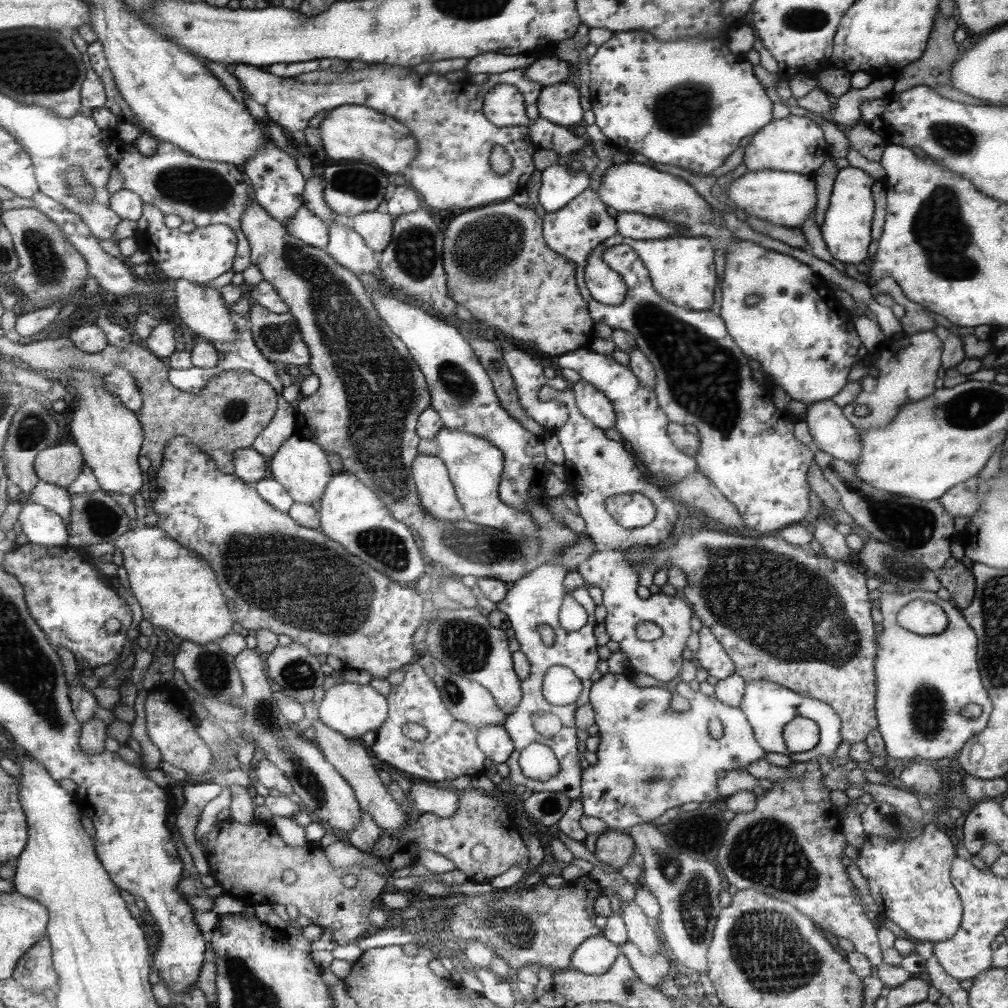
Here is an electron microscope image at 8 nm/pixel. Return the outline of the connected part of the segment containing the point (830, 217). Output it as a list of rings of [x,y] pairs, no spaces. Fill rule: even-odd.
[[[841,168],[837,172],[833,192],[829,198],[829,206],[823,214],[823,222],[819,226],[821,240],[825,242],[827,252],[843,262],[843,266],[853,264],[857,268],[867,258],[867,244],[869,240],[869,228],[871,228],[871,216],[873,216],[873,200],[871,200],[871,184],[875,180],[865,174],[859,168]]]

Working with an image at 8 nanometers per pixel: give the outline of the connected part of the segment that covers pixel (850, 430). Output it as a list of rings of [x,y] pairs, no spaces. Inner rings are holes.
[[[831,400],[811,402],[807,404],[805,416],[809,434],[819,450],[847,464],[857,460],[861,452],[859,430],[847,422],[843,410],[835,402]]]

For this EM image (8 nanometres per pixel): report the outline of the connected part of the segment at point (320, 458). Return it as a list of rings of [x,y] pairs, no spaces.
[[[295,434],[295,436],[291,436],[291,440],[285,442],[285,446],[281,446],[277,456],[271,458],[273,478],[285,486],[285,490],[291,494],[291,498],[295,498],[295,502],[313,504],[315,500],[323,500],[331,480],[337,474],[329,466],[329,458],[325,452],[327,450],[321,444],[317,444],[313,440],[305,440]]]

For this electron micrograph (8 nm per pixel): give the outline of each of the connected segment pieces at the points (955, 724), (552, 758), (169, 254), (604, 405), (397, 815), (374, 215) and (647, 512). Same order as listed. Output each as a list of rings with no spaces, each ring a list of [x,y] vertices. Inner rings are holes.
[[[911,590],[907,594],[881,594],[877,600],[877,618],[881,620],[883,632],[877,636],[877,654],[875,654],[875,710],[877,710],[877,730],[883,738],[885,754],[893,760],[943,760],[959,754],[961,748],[973,738],[979,736],[993,716],[993,704],[989,702],[989,688],[985,688],[985,676],[981,676],[981,660],[977,660],[977,648],[981,648],[981,636],[965,622],[963,612],[953,608],[947,600],[937,598],[935,592]],[[911,600],[927,600],[937,604],[947,614],[947,628],[937,636],[919,636],[897,624],[899,610]],[[967,704],[977,704],[981,716],[977,720],[965,720],[961,708]]]
[[[531,744],[521,754],[521,770],[525,778],[549,782],[559,776],[557,754],[547,744]]]
[[[153,204],[145,206],[145,214],[137,224],[135,238],[141,242],[141,252],[147,252],[151,256],[151,264],[161,268],[169,280],[189,280],[203,286],[235,268],[239,256],[239,238],[231,226],[213,224],[209,228],[197,228],[191,234],[183,234],[179,228],[167,228],[163,210]]]
[[[585,380],[571,384],[571,388],[575,392],[577,408],[581,410],[581,414],[585,418],[589,418],[603,432],[615,426],[617,414],[613,410],[613,402],[601,390],[597,390],[593,384],[589,384]]]
[[[321,720],[315,722],[315,732],[317,732],[315,744],[319,744],[321,752],[335,766],[335,770],[341,776],[345,776],[345,780],[349,780],[349,784],[353,784],[353,790],[357,792],[357,800],[361,802],[361,808],[375,818],[375,824],[381,830],[393,830],[393,832],[399,830],[403,826],[403,822],[407,820],[407,808],[403,808],[397,802],[397,798],[391,794],[391,790],[385,788],[383,780],[377,774],[377,766],[373,762],[373,758],[369,756],[369,748],[361,742],[345,738],[343,734],[339,734],[333,728],[325,726]]]
[[[365,212],[361,216],[353,218],[353,230],[357,230],[363,240],[367,242],[367,246],[381,256],[389,244],[393,244],[393,236],[395,236],[395,222],[397,218],[393,218],[391,214],[381,214],[377,212]]]
[[[617,494],[605,500],[605,508],[617,520],[617,526],[627,530],[643,528],[655,518],[655,506],[641,494]]]

